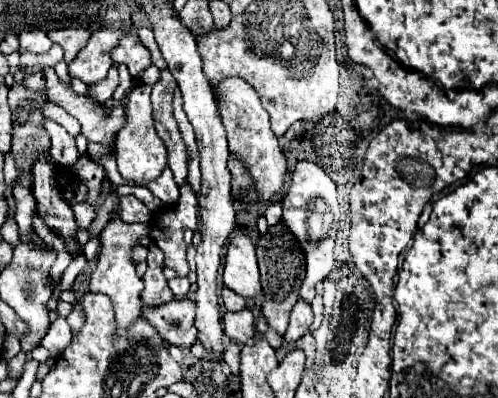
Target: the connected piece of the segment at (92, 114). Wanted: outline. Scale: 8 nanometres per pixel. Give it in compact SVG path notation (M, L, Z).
M42 68L42 74L46 76L48 100L60 104L68 114L72 114L72 116L82 124L82 134L84 134L88 140L100 142L100 144L114 144L114 134L116 134L116 132L122 128L122 124L124 124L124 116L122 116L124 110L122 110L122 108L124 108L124 104L126 104L126 98L124 98L122 102L116 102L110 112L102 112L100 104L96 104L96 102L92 102L92 100L88 100L88 98L84 98L84 96L78 96L74 90L66 88L66 86L62 84L62 80L56 76L54 68Z

